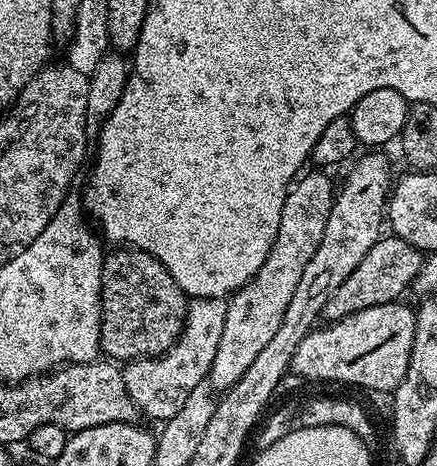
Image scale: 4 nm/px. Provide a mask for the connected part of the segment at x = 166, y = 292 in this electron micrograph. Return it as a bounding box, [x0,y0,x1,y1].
[100,248,188,364]

